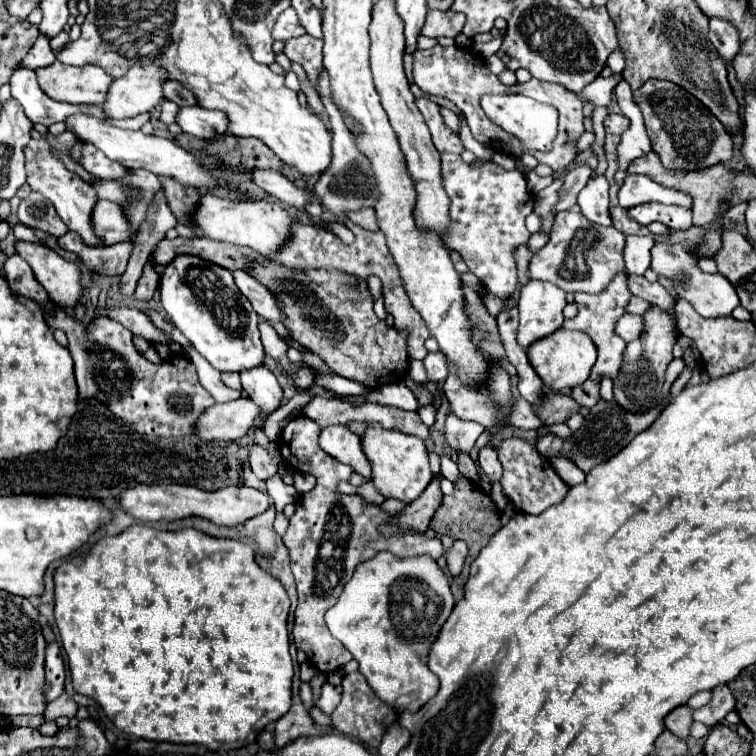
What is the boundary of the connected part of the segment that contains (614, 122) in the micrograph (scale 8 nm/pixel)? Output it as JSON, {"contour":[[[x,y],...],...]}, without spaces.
{"contour":[[[609,115],[609,117],[605,119],[605,131],[607,131],[607,133],[621,135],[627,127],[629,127],[629,119],[623,117],[623,115]]]}

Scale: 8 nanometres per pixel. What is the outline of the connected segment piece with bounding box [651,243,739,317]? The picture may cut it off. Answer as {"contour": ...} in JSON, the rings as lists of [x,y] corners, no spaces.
{"contour":[[[657,243],[653,247],[651,269],[661,277],[671,279],[675,285],[675,295],[681,299],[687,299],[701,317],[729,317],[733,313],[733,309],[739,305],[739,297],[737,297],[731,281],[727,277],[723,277],[721,273],[713,273],[713,275],[703,273],[695,265],[691,253],[687,253],[681,245]]]}

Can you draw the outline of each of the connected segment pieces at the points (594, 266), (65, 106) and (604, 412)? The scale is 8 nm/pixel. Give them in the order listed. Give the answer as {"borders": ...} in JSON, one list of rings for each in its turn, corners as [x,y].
{"borders":[[[[573,205],[567,211],[557,213],[549,243],[539,249],[529,261],[529,277],[537,281],[549,281],[565,291],[585,291],[599,293],[609,285],[609,277],[625,269],[623,265],[623,245],[625,235],[615,227],[593,225],[579,211],[579,205]]],[[[15,69],[15,73],[11,75],[11,91],[13,91],[13,97],[25,109],[25,115],[33,123],[43,123],[49,127],[49,125],[65,121],[77,113],[85,113],[85,115],[91,115],[97,119],[105,119],[105,113],[101,107],[71,105],[71,103],[61,103],[61,101],[47,97],[37,83],[35,71],[31,71],[31,69]]],[[[673,359],[673,361],[669,363],[667,379],[665,379],[665,383],[663,383],[663,401],[661,401],[657,407],[649,409],[647,413],[631,413],[631,411],[623,409],[621,405],[617,405],[615,401],[609,403],[609,401],[601,399],[595,407],[591,407],[589,415],[585,415],[583,427],[581,427],[579,431],[575,431],[575,433],[573,433],[571,437],[567,437],[567,439],[559,439],[559,437],[555,437],[555,435],[539,437],[537,449],[539,449],[543,455],[547,455],[547,457],[565,457],[565,459],[573,461],[583,473],[589,473],[595,465],[605,463],[605,461],[609,461],[611,457],[615,457],[623,447],[627,447],[627,445],[633,441],[633,437],[635,437],[637,433],[641,433],[641,431],[645,431],[647,427],[651,427],[651,423],[659,417],[659,413],[663,411],[663,407],[669,403],[669,389],[671,389],[671,385],[673,385],[673,381],[679,377],[679,373],[683,371],[683,367],[685,367],[683,359]]]]}

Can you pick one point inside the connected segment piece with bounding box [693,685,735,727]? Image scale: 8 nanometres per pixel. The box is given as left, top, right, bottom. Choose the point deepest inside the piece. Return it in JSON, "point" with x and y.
{"point":[721,703]}

